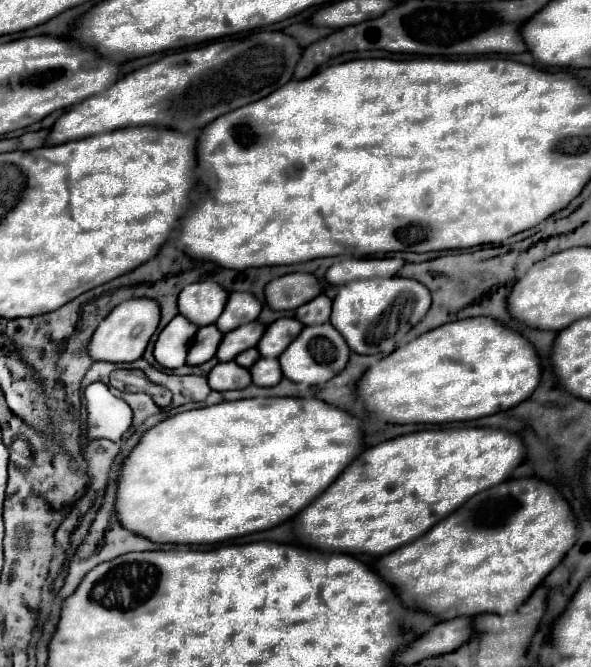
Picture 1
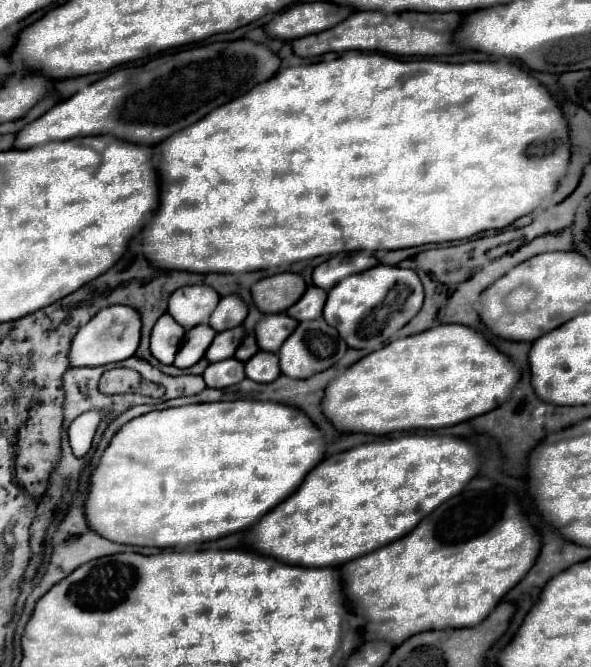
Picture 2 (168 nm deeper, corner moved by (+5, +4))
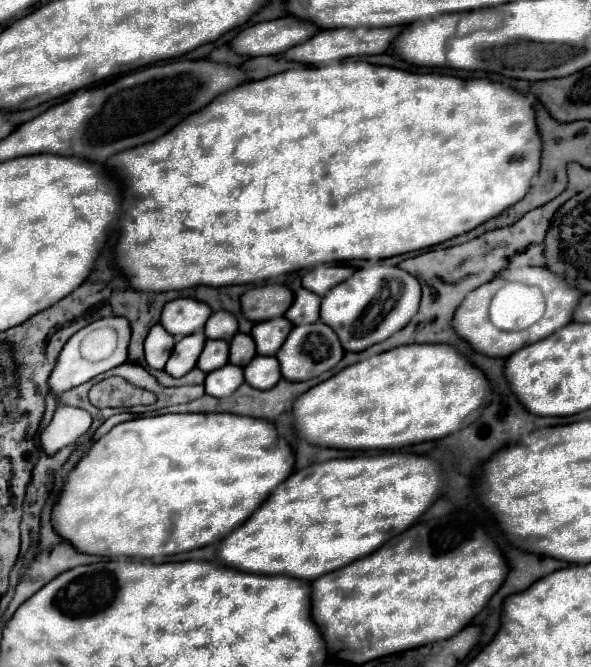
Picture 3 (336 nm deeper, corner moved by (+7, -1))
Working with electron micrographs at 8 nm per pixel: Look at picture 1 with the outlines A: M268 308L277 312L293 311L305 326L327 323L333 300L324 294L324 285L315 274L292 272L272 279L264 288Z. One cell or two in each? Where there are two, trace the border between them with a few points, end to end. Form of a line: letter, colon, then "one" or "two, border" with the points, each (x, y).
A: two, border (323, 292), (301, 304), (295, 311)

